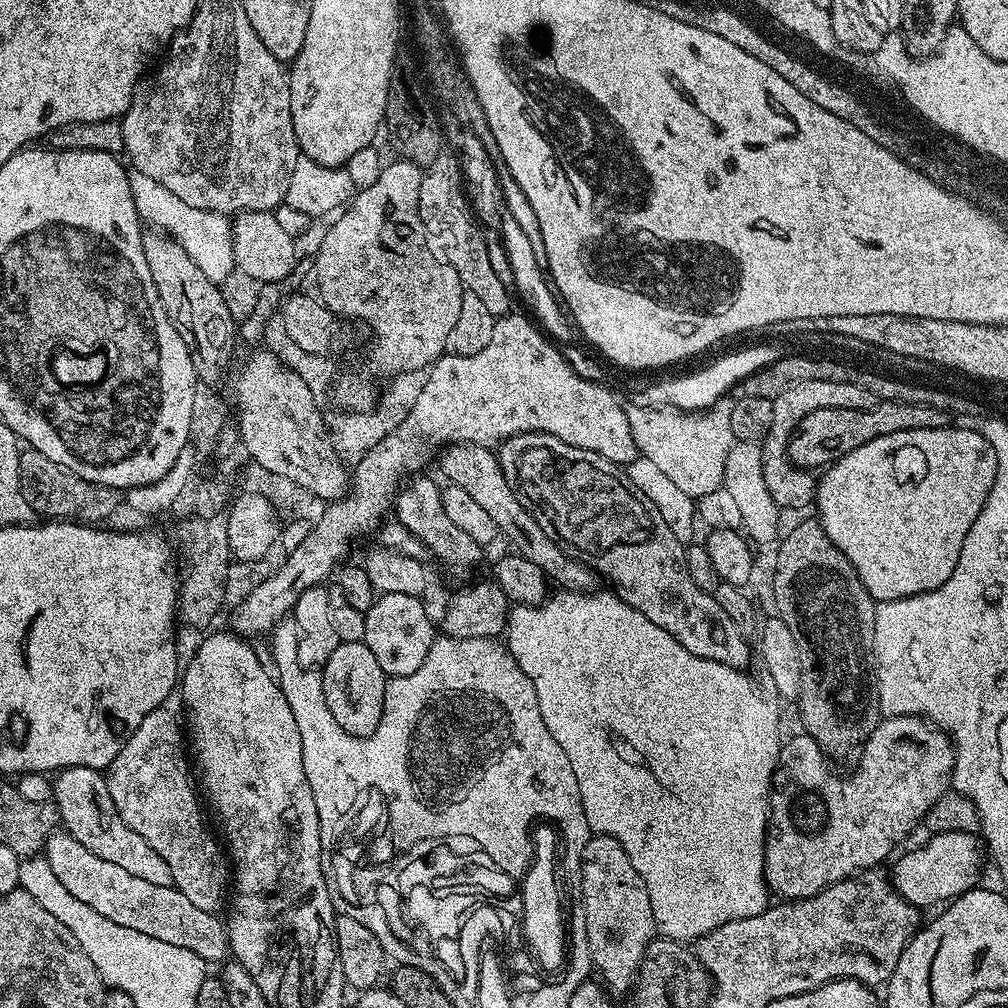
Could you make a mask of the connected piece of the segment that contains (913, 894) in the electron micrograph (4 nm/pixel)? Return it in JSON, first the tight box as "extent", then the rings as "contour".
{"extent":[890,832,986,910],"contour":[[[950,832],[946,837],[935,833],[927,838],[929,840],[925,844],[910,849],[905,856],[897,855],[895,857],[895,860],[897,859],[896,865],[890,868],[890,879],[893,888],[902,898],[906,898],[906,902],[910,902],[918,910],[932,908],[935,904],[940,904],[939,906],[947,905],[949,902],[958,899],[962,894],[969,892],[971,888],[977,887],[981,883],[980,867],[983,866],[984,860],[986,861],[981,841],[973,833]]]}

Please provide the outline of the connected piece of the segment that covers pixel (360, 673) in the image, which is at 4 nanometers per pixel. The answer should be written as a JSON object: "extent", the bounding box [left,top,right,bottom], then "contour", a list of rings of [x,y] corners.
{"extent":[322,643,386,736],"contour":[[[340,643],[338,650],[334,650],[334,654],[330,654],[324,663],[322,675],[324,701],[330,714],[334,714],[334,722],[338,722],[343,732],[351,736],[369,736],[378,730],[378,722],[382,722],[386,677],[382,666],[378,666],[374,654],[370,654],[364,643]]]}

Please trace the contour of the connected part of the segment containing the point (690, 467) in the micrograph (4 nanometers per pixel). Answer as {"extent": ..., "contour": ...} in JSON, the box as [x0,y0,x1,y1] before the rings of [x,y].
{"extent":[624,395,734,499],"contour":[[[731,395],[720,397],[720,404],[716,408],[701,409],[699,412],[682,411],[669,404],[655,406],[636,406],[631,403],[624,404],[626,422],[630,422],[630,434],[634,434],[634,442],[639,455],[655,463],[675,485],[692,499],[700,499],[708,493],[723,485],[726,455],[729,454],[734,443],[730,441],[730,399]]]}

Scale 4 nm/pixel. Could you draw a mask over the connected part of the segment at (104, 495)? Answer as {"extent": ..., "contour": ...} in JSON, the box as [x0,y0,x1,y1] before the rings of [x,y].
{"extent":[20,447,122,526],"contour":[[[25,447],[20,453],[20,485],[26,502],[30,502],[32,509],[44,518],[100,526],[105,523],[103,520],[110,519],[122,508],[121,489],[78,478],[78,474],[58,466],[58,462],[50,462],[50,458],[30,447]]]}

